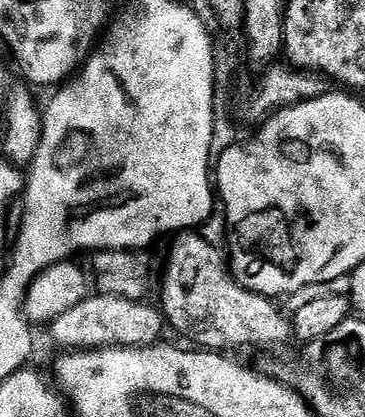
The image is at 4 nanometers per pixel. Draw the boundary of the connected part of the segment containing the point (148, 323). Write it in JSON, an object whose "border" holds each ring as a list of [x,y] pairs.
{"border":[[[102,293],[92,294],[91,298],[81,301],[74,309],[69,309],[69,313],[61,313],[54,323],[50,324],[49,331],[55,338],[55,343],[59,349],[102,349],[105,347],[153,347],[160,342],[163,335],[163,325],[165,327],[165,316],[158,306],[150,307],[150,302],[138,303],[125,297],[116,295],[105,295]]]}

